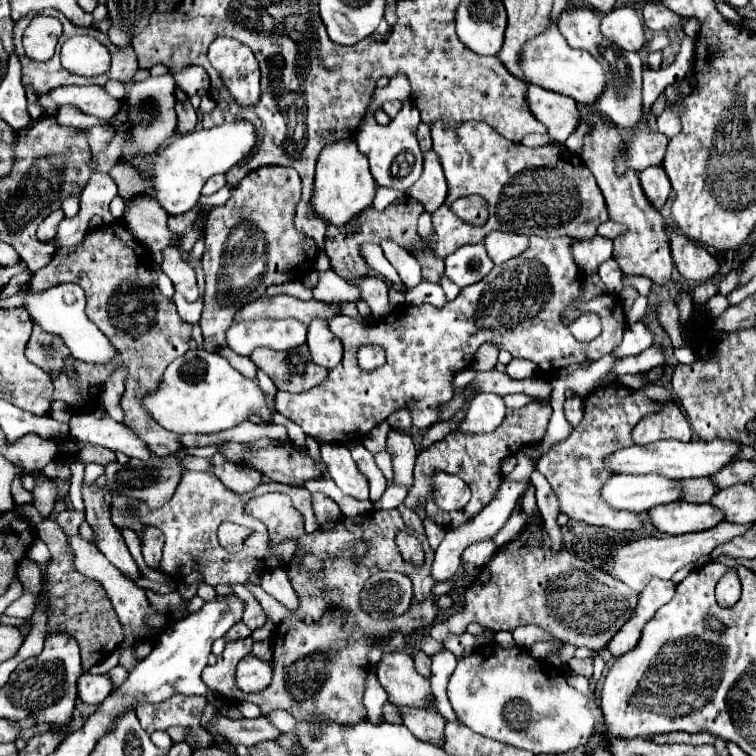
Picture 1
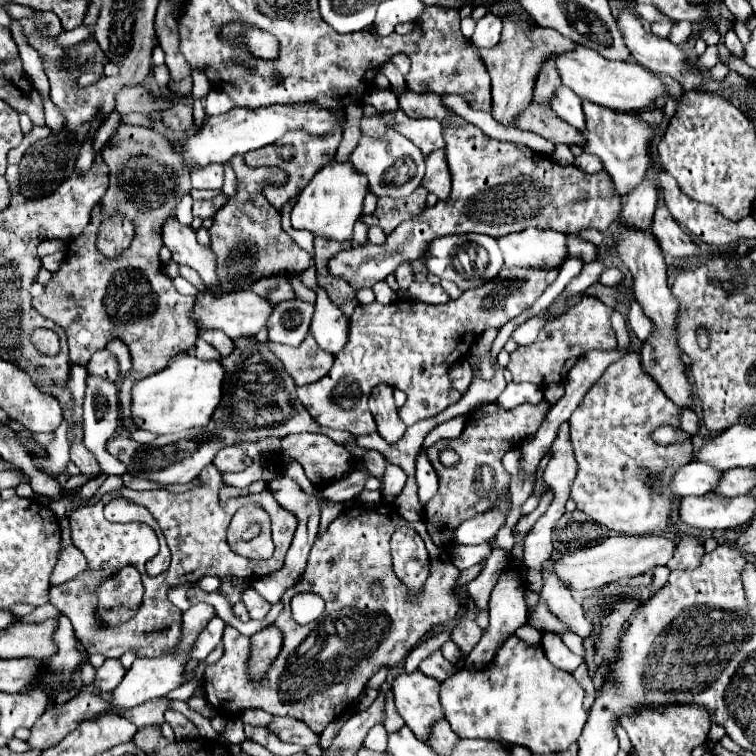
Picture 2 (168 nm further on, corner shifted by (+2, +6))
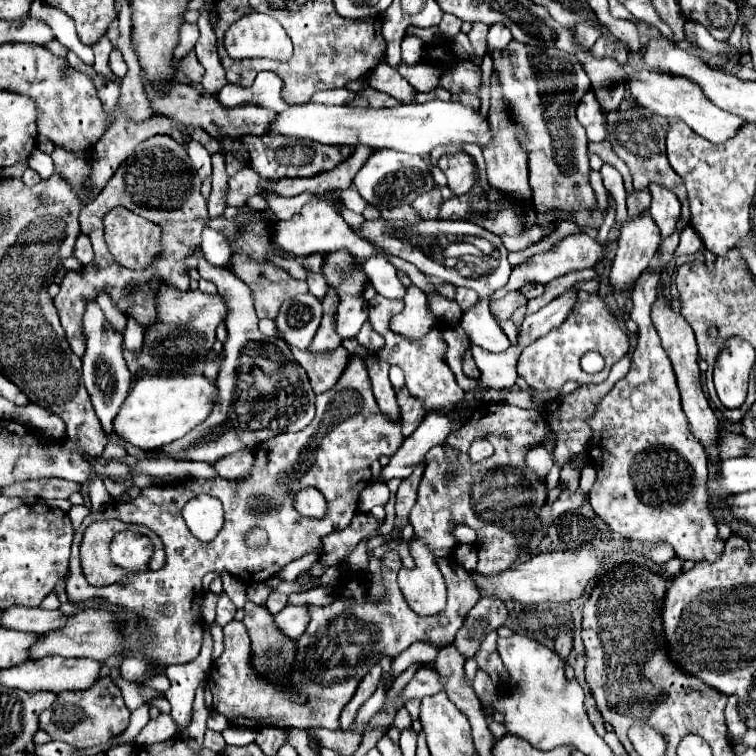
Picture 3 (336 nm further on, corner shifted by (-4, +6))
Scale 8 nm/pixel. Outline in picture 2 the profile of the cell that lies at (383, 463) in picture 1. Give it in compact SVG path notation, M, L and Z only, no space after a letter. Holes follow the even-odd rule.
M387 465L387 469L385 469L385 481L383 481L383 499L385 501L391 501L401 489L403 489L403 485L405 485L405 481L407 481L407 475L405 475L405 471L401 469L401 467L397 467L397 465Z

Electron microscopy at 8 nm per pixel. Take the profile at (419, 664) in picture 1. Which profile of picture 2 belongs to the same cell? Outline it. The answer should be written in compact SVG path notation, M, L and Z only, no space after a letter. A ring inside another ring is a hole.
M435 651L425 661L421 661L419 671L437 681L445 681L449 675L453 675L453 665L441 655L441 651Z

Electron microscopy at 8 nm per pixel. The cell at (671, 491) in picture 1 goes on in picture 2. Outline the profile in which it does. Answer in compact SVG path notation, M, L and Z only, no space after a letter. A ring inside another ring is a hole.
M689 463L677 469L669 481L669 489L675 497L685 495L705 495L713 491L717 481L721 479L721 471L703 463Z

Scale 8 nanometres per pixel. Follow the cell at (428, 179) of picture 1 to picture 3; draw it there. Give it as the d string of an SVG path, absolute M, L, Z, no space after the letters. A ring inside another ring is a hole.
M459 151L459 153L445 153L439 159L439 169L447 175L449 187L453 189L455 195L465 195L475 185L475 179L477 179L475 163L463 151Z

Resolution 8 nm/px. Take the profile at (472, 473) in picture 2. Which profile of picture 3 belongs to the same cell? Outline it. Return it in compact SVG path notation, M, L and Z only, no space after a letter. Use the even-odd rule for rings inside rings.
M507 403L477 405L473 415L447 439L447 445L459 451L457 467L447 463L443 447L431 449L425 457L427 465L417 489L417 503L409 513L409 523L415 531L413 537L433 543L433 551L441 553L441 559L455 549L451 529L463 523L477 531L477 573L491 575L509 569L519 559L523 547L531 541L531 535L541 521L541 507L547 503L545 479L527 469L525 455L529 449L539 447L549 439L551 431L547 419L539 411L519 409ZM477 437L487 439L495 447L495 453L481 463L471 463L467 451L471 441ZM447 471L455 471L455 477L447 477Z

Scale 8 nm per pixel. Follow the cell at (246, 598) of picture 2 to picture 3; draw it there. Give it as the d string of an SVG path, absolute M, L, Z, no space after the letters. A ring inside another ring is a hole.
M273 591L271 595L269 595L269 599L267 599L267 609L269 609L269 613L279 613L283 607L287 605L287 595L283 595L283 593L279 593L279 591Z

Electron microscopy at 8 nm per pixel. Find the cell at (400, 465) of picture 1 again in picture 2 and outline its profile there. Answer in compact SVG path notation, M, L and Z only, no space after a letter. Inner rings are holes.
M377 385L369 397L369 409L375 417L379 435L389 445L395 445L403 437L407 425L397 415L397 407L393 401L393 389L389 385Z

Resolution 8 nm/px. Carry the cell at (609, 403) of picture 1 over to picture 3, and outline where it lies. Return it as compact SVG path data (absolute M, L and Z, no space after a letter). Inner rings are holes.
M659 253L651 259L649 267L643 271L639 281L631 291L633 311L631 319L639 327L639 343L631 355L629 373L615 383L615 387L603 397L597 405L595 415L589 425L593 429L593 441L589 445L589 459L597 469L595 487L589 491L589 503L593 511L619 535L627 539L637 539L645 543L661 543L667 541L673 545L675 553L681 559L691 561L715 561L721 557L725 549L725 539L721 539L717 531L717 521L709 509L709 493L707 493L707 467L709 459L703 445L691 435L687 417L681 409L679 389L675 383L675 373L667 353L661 347L659 335L651 323L651 305L657 299L657 285L661 279L663 263L659 261Z

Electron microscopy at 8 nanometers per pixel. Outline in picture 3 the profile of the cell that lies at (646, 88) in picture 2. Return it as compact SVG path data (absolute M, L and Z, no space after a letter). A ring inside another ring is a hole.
M641 71L633 81L627 81L627 89L629 89L629 95L641 107L653 111L655 115L687 123L695 133L699 133L701 137L705 137L715 145L721 145L723 141L729 141L731 137L735 137L735 131L739 131L741 125L745 123L743 117L737 117L713 105L705 97L705 93L699 89L699 85L695 85L693 81L687 81L685 77L675 77L675 75L657 73L657 71Z

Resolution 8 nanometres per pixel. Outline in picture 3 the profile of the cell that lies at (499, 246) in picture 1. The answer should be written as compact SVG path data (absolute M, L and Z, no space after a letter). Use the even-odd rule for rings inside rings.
M581 233L581 235L569 235L561 241L557 241L547 253L539 253L539 255L533 255L527 263L523 263L521 267L517 267L507 285L501 290L497 290L491 295L490 300L498 300L506 295L509 291L518 290L519 287L523 287L525 283L549 283L551 279L555 277L561 277L565 275L567 271L573 271L573 269L591 269L595 267L599 261L605 259L605 245L599 243L597 239L591 239L589 235Z

